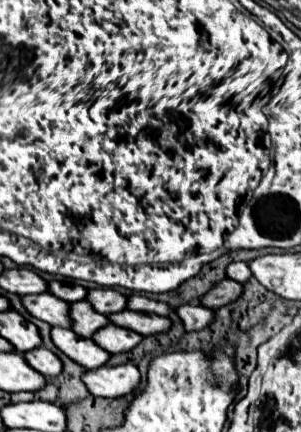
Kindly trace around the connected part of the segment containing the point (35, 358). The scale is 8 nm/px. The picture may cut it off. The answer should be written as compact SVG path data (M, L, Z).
M43 346L25 352L23 358L33 370L37 370L43 376L57 376L61 372L61 360Z

